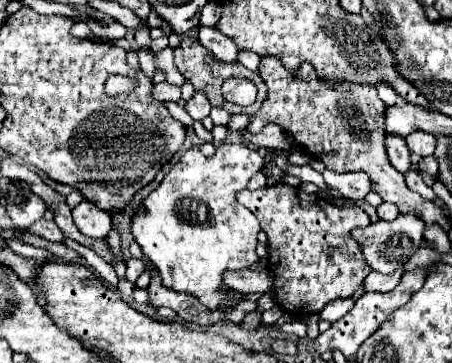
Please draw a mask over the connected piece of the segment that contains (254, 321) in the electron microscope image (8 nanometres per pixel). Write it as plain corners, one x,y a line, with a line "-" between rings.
251,311
245,315
245,319
239,323
241,329
247,329
247,331
253,331
253,329
259,329
259,327
265,327
265,329
277,329
275,325
265,325
261,321
261,311

